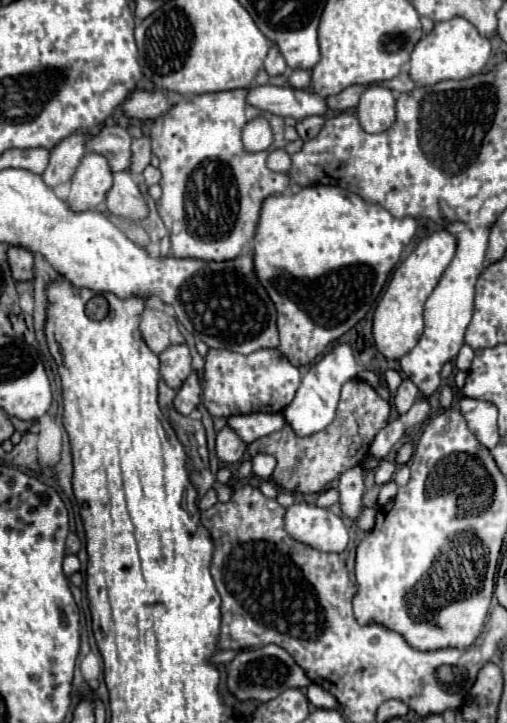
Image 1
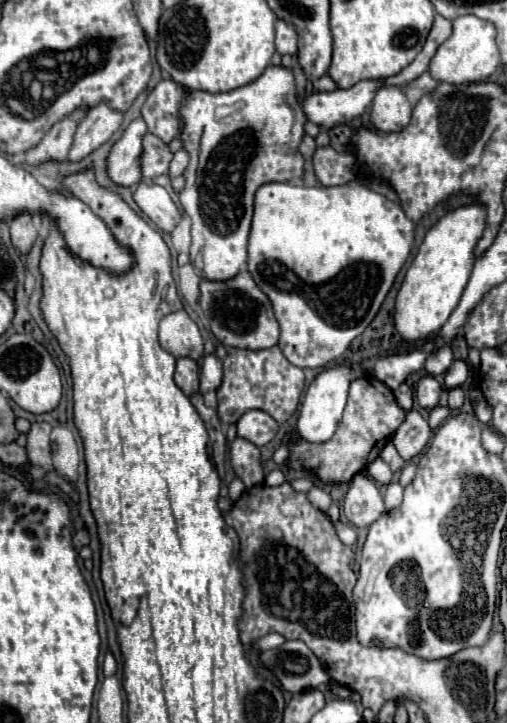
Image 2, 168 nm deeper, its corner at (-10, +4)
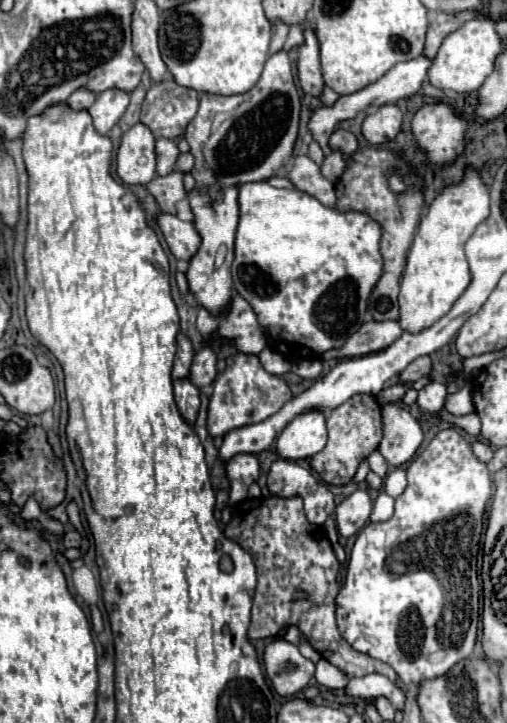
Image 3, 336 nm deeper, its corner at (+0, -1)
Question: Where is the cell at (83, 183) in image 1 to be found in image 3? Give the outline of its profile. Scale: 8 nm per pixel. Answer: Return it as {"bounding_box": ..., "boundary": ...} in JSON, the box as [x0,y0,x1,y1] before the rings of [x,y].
{"bounding_box":[117,123,155,185],"boundary":[[[143,123],[133,125],[117,151],[117,175],[127,185],[145,185],[155,173],[155,137]]]}

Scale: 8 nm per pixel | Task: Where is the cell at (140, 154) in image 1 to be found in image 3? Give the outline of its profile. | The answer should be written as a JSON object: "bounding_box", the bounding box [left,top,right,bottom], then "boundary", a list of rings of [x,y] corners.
{"bounding_box":[141,79,199,139],"boundary":[[[167,79],[149,89],[141,111],[141,123],[145,123],[155,137],[179,139],[197,109],[199,91],[185,89],[173,79]]]}

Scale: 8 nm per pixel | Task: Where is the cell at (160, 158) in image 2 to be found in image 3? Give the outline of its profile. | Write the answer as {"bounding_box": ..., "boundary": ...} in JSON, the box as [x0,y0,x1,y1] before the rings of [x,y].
{"bounding_box":[157,139,179,175],"boundary":[[[157,139],[157,175],[169,175],[175,171],[179,157],[177,143],[171,139]]]}

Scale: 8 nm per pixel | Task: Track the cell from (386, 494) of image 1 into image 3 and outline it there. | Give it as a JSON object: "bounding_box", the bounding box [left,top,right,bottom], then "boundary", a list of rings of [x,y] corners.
{"bounding_box":[371,491,395,521],"boundary":[[[381,491],[377,501],[373,503],[371,521],[387,521],[393,515],[393,503],[395,503],[395,499],[389,497],[385,491]]]}

